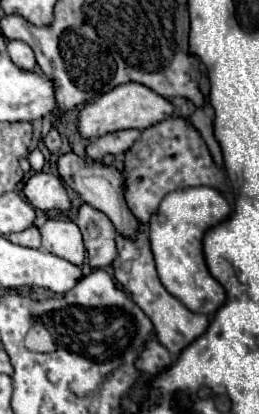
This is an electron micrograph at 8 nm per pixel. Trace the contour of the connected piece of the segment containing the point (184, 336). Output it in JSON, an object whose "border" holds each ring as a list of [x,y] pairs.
{"border":[[[140,224],[140,232],[136,236],[136,240],[126,240],[122,236],[116,238],[118,244],[118,258],[112,264],[114,268],[114,276],[116,280],[132,294],[134,302],[146,312],[146,316],[150,316],[154,330],[156,330],[156,338],[160,340],[160,344],[164,344],[172,358],[178,358],[178,354],[190,346],[200,334],[206,332],[210,318],[204,314],[192,314],[178,298],[174,298],[160,282],[158,272],[156,272],[156,264],[150,252],[150,242],[148,242],[148,226]]]}

